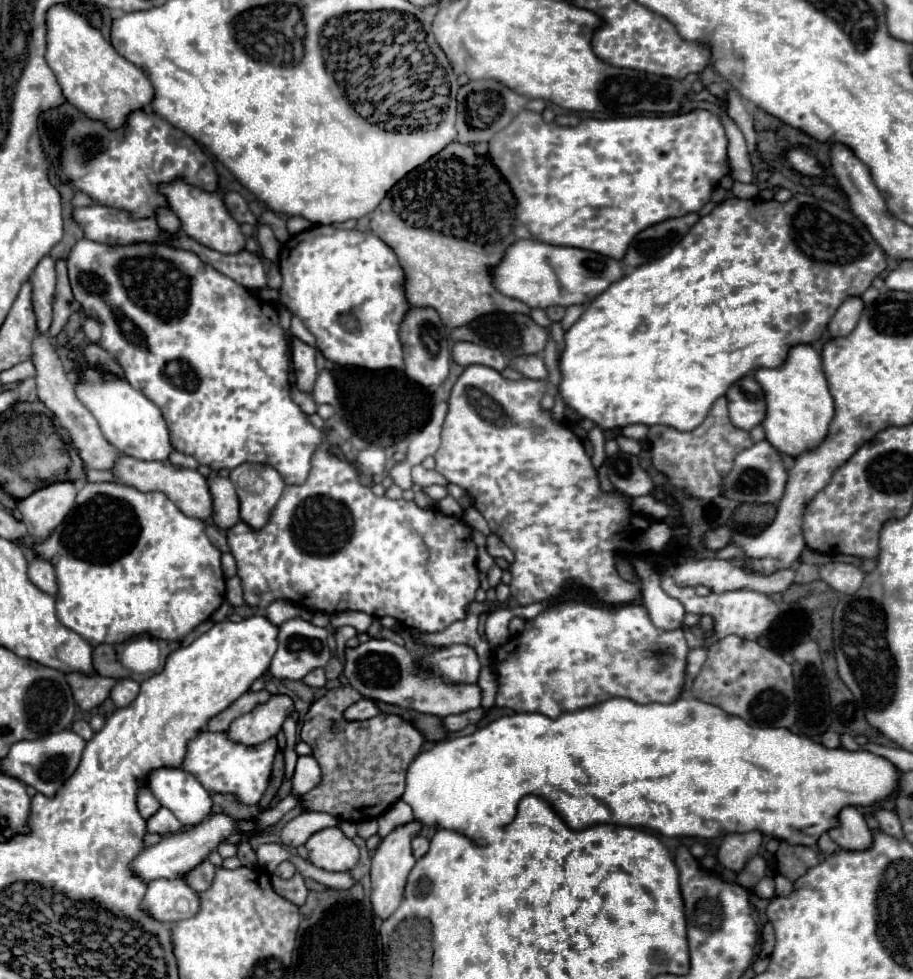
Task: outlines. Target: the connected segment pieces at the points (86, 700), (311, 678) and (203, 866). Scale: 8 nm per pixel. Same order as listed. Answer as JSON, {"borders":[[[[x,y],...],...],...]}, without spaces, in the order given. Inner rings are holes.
{"borders":[[[[69,672],[65,674],[67,684],[71,686],[73,698],[83,710],[91,710],[99,706],[111,692],[111,686],[115,686],[113,678],[103,678],[97,674],[81,674],[81,672]]],[[[315,668],[315,670],[311,670],[311,672],[309,672],[309,674],[303,678],[303,682],[305,682],[307,686],[321,688],[321,686],[325,686],[327,678],[325,678],[325,672],[323,672],[321,668]]],[[[203,860],[199,866],[195,866],[193,870],[189,870],[183,880],[193,888],[193,890],[207,890],[207,886],[211,886],[211,878],[215,874],[215,866],[209,860]]]]}

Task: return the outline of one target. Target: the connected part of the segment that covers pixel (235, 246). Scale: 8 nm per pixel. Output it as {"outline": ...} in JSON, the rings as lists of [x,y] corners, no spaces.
{"outline":[[[175,182],[175,186],[167,186],[167,198],[171,198],[171,210],[181,220],[183,232],[189,238],[221,254],[239,254],[245,250],[245,236],[223,206],[221,194],[203,194],[203,190],[195,190],[195,186],[183,186],[183,182]]]}

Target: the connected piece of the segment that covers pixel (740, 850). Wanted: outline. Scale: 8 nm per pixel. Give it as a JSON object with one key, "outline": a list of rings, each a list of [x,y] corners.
{"outline":[[[745,832],[745,834],[727,834],[719,846],[719,852],[717,852],[717,860],[733,870],[733,872],[739,872],[745,862],[749,858],[753,858],[759,848],[761,848],[761,842],[763,842],[763,834],[761,832]]]}

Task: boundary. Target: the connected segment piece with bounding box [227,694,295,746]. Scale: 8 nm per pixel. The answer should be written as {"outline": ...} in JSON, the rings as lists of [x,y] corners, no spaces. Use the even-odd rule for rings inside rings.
{"outline":[[[271,694],[267,702],[253,708],[247,714],[241,714],[235,718],[227,730],[235,742],[243,742],[247,746],[257,746],[259,742],[265,742],[267,738],[273,738],[287,716],[291,716],[295,710],[293,698],[287,694]]]}

